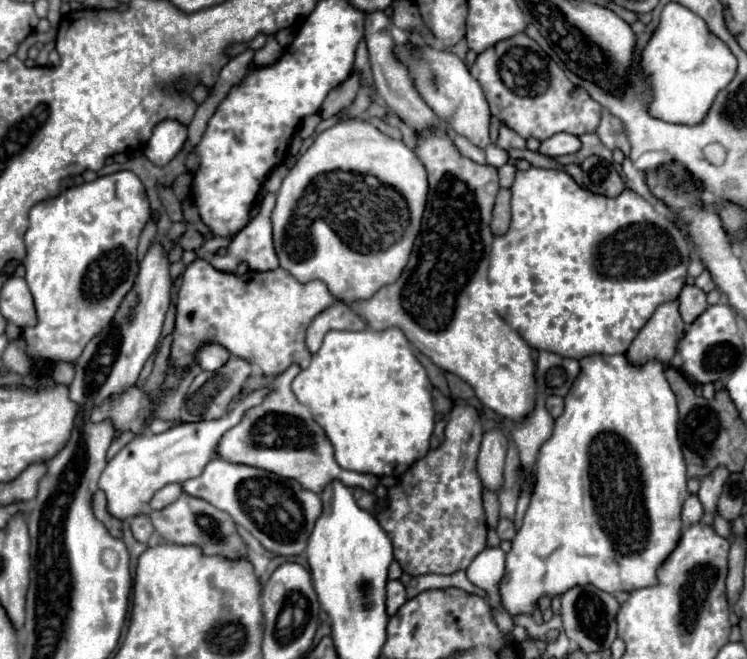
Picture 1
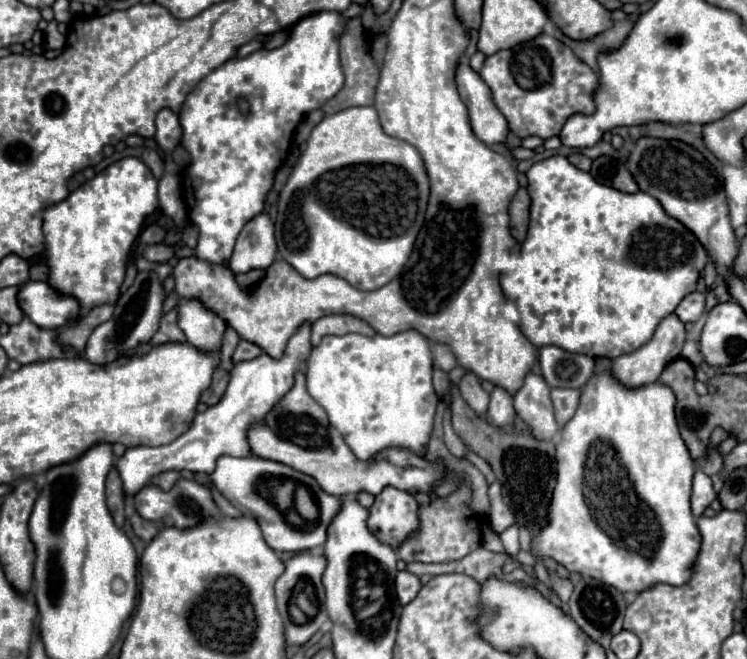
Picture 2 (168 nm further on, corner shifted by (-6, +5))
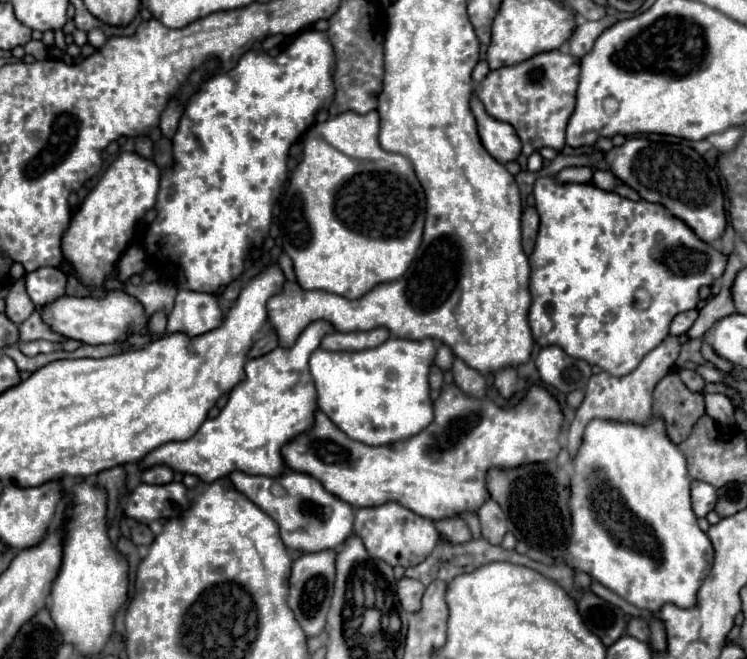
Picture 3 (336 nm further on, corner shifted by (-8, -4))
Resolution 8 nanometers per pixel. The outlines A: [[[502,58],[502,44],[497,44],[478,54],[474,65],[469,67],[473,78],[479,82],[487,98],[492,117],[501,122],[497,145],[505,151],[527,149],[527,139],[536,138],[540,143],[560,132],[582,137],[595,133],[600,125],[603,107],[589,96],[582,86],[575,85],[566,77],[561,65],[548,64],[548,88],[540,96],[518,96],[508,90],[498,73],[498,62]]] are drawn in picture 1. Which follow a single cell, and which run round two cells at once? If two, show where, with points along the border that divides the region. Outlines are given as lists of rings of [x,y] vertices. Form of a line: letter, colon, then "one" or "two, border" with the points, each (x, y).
A: two, border (501, 125), (509, 127), (526, 139)

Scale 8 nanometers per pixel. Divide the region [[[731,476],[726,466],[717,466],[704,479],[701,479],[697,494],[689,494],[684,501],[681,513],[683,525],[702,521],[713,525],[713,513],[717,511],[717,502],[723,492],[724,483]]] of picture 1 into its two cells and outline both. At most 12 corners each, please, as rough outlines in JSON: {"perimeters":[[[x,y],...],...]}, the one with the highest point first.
{"perimeters":[[[717,466],[701,479],[697,496],[704,506],[702,522],[713,525],[713,513],[731,476],[726,466]],[[689,494],[681,513],[683,525],[696,524],[704,517],[697,494]]]}

